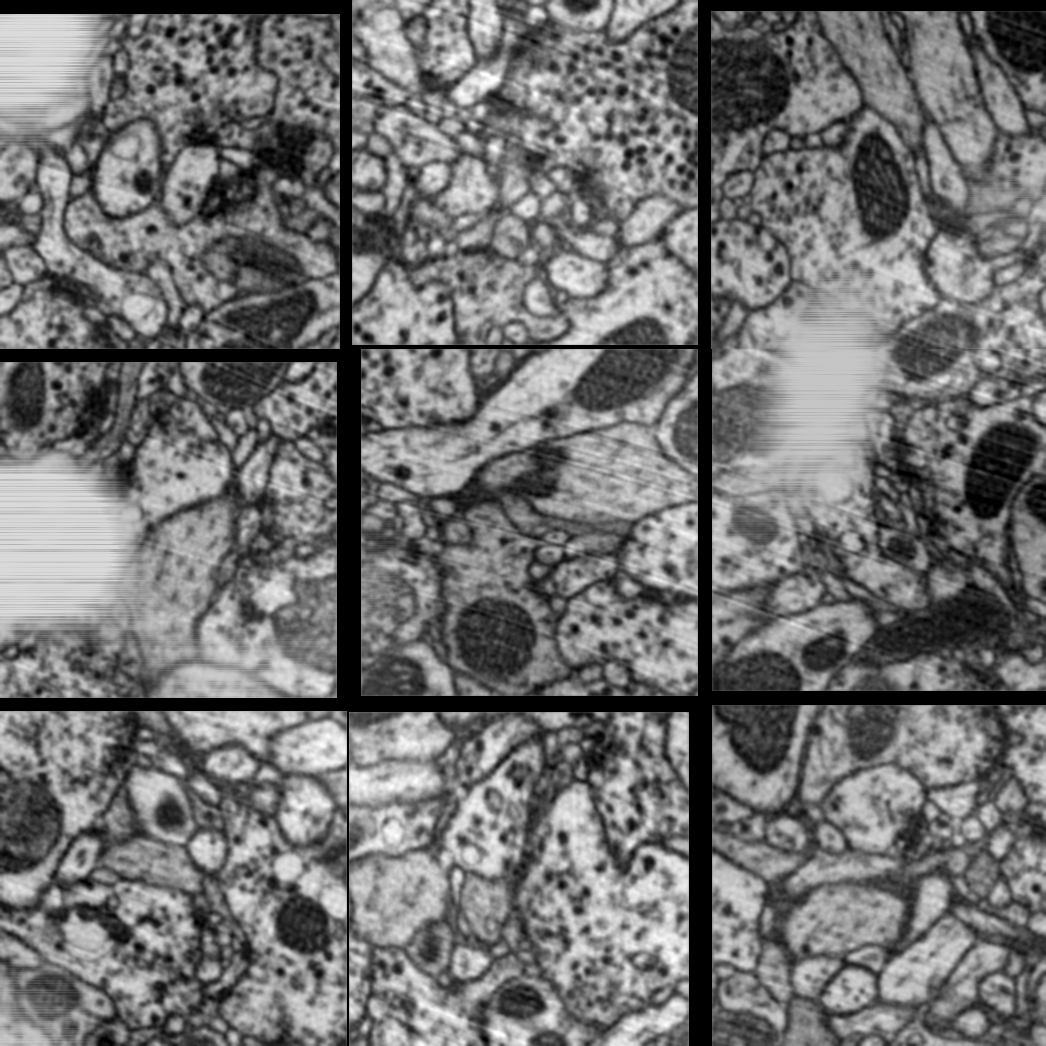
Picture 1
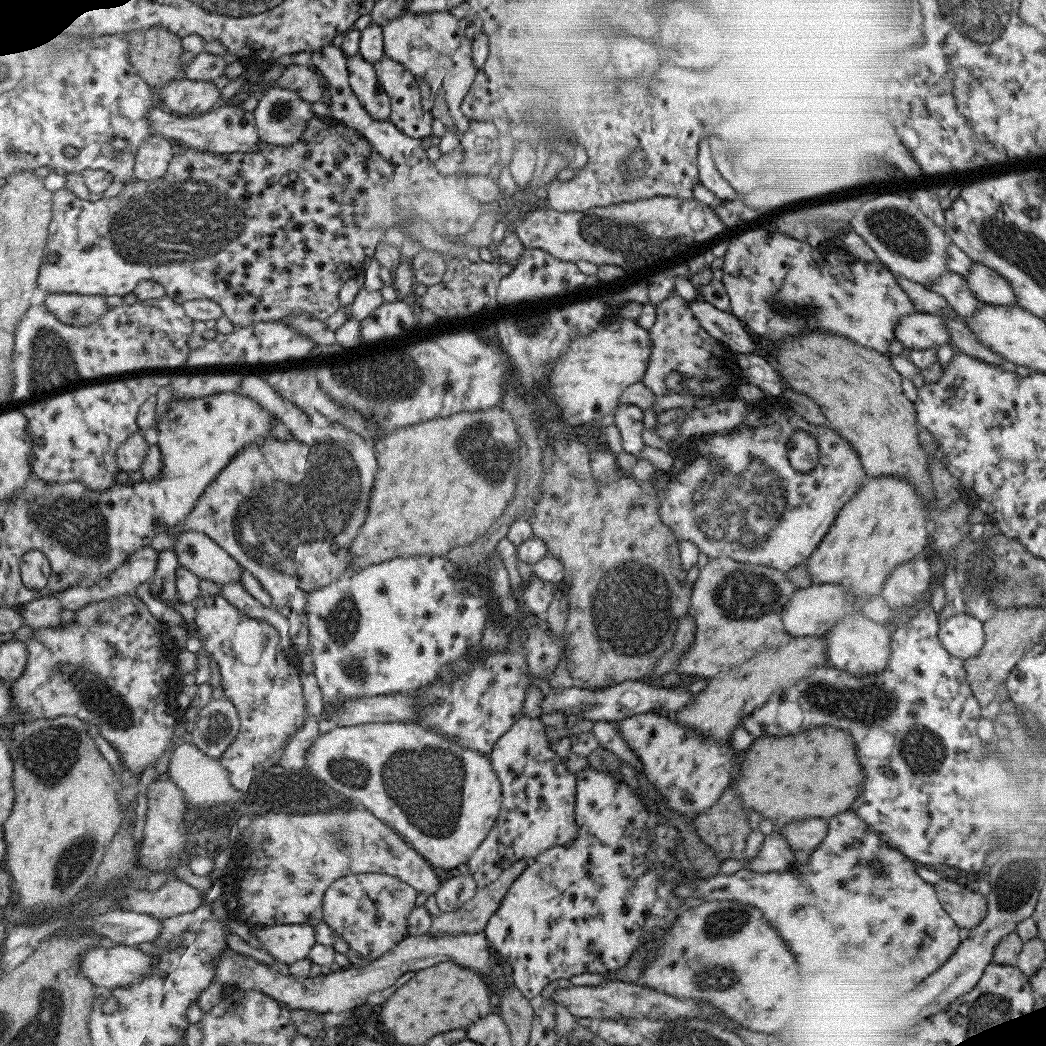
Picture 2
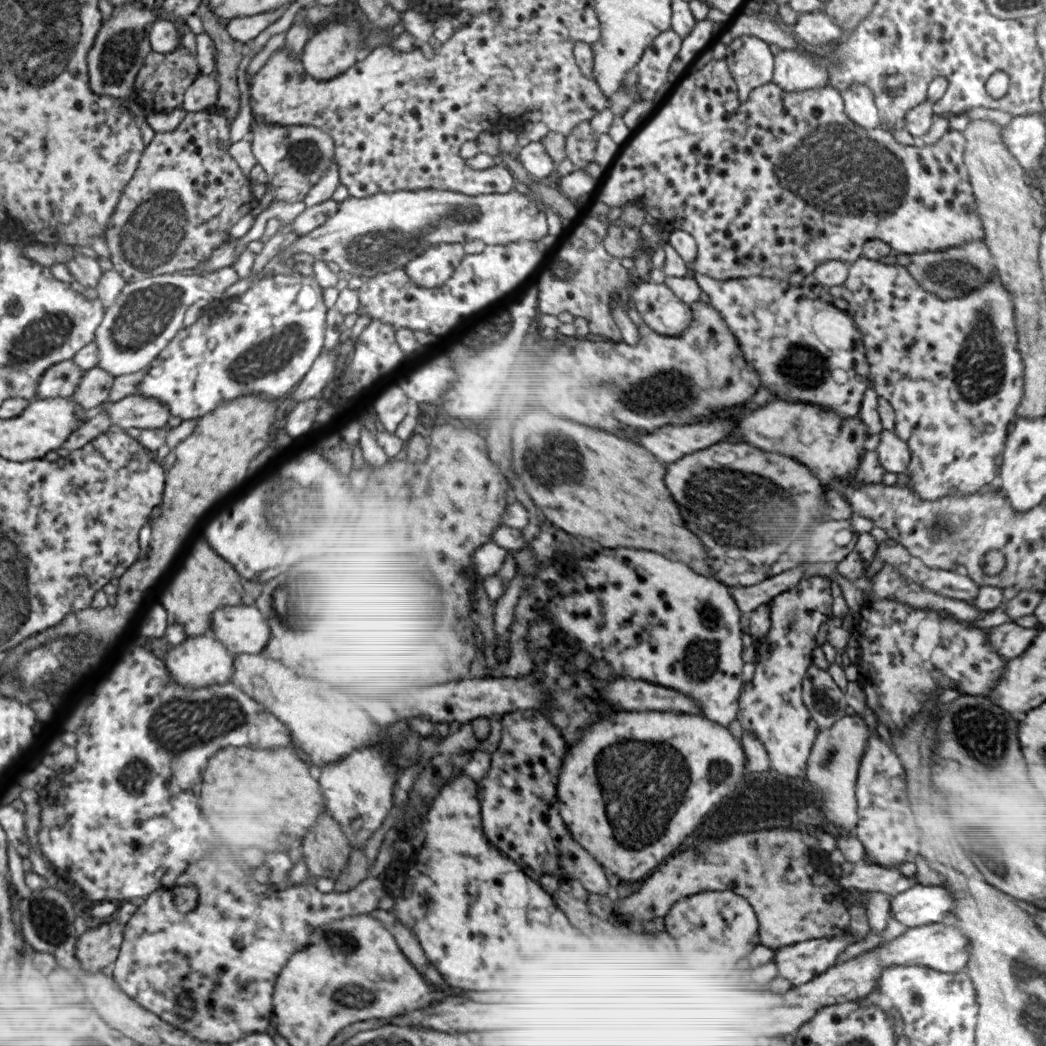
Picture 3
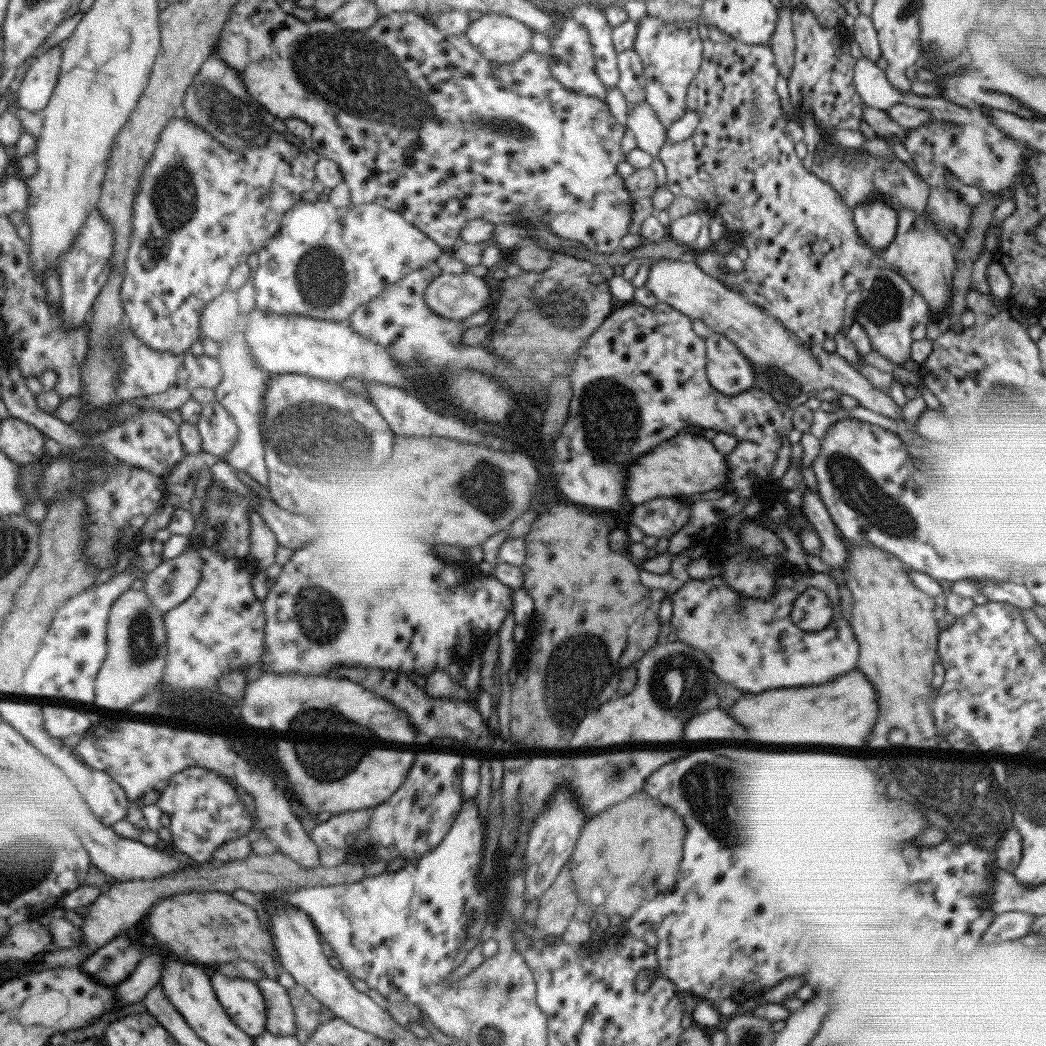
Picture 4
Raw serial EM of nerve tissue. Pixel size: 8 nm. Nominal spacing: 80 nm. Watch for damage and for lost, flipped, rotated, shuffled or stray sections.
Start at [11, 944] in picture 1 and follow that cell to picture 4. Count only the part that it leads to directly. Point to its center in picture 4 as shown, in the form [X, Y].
[1008, 927]

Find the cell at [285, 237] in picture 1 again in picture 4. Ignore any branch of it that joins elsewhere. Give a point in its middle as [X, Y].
[803, 247]

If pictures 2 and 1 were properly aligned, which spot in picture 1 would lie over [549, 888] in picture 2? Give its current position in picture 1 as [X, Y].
[661, 887]

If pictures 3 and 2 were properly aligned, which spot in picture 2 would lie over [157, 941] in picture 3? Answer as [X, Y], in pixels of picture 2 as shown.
[913, 909]

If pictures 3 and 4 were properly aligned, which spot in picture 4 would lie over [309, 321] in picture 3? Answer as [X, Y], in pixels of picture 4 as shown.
[833, 453]

